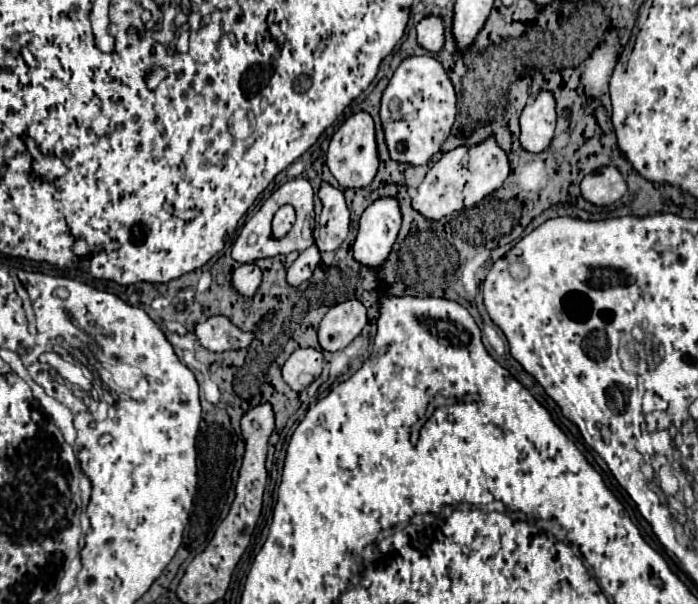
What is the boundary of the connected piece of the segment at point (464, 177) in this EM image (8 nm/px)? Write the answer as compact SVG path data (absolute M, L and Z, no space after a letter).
M494 136L474 148L456 148L446 152L426 174L422 184L416 188L412 196L412 206L422 214L426 220L442 220L444 216L458 212L462 208L470 208L478 204L484 196L492 194L502 186L510 172L510 164L506 152L498 148Z

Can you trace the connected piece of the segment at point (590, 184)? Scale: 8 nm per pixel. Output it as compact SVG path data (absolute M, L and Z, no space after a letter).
M608 166L596 174L584 176L580 184L580 192L582 198L594 206L610 206L624 196L626 182L614 166Z

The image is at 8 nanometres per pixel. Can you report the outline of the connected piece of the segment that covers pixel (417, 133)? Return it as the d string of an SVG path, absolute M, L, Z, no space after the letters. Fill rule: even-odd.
M410 56L402 60L384 88L380 102L380 122L390 158L394 162L406 162L412 166L426 164L434 154L440 152L442 142L448 138L456 120L456 110L454 86L438 60L430 56ZM398 142L406 144L404 152L396 150Z

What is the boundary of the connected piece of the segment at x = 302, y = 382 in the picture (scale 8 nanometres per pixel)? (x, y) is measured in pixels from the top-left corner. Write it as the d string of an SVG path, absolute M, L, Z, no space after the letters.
M298 348L290 354L286 360L282 374L284 382L290 386L296 386L296 391L308 388L322 372L324 368L324 354L316 348Z

